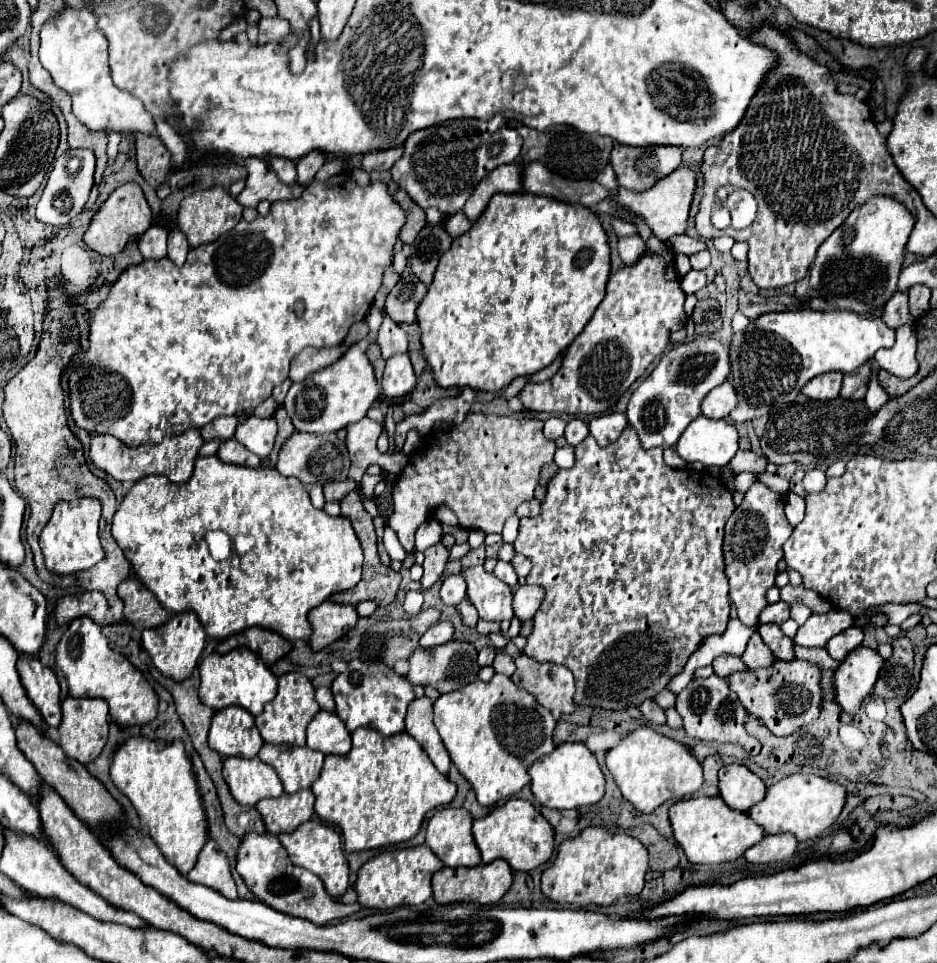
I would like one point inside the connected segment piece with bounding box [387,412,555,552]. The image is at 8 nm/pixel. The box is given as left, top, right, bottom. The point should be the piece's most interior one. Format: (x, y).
(484, 468)

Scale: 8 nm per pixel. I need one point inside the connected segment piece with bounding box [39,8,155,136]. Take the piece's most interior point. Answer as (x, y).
(73, 49)

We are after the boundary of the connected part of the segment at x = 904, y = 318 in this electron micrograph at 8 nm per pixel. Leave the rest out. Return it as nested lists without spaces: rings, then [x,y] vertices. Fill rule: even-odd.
[[[897,290],[893,300],[889,300],[889,304],[885,304],[885,314],[883,320],[887,324],[891,324],[891,328],[899,328],[903,324],[911,324],[915,318],[909,312],[909,304],[907,304],[907,292]]]

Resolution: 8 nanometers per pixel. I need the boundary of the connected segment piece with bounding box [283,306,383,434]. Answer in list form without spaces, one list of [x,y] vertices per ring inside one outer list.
[[[373,306],[369,312],[369,336],[357,344],[353,344],[347,354],[337,360],[335,364],[307,376],[303,382],[295,382],[285,398],[285,410],[293,422],[293,426],[301,432],[313,432],[313,434],[325,434],[325,432],[337,432],[345,428],[347,424],[359,422],[367,410],[373,406],[373,402],[379,398],[379,384],[373,374],[373,366],[365,356],[367,342],[375,340],[375,332],[381,324],[383,310]]]

